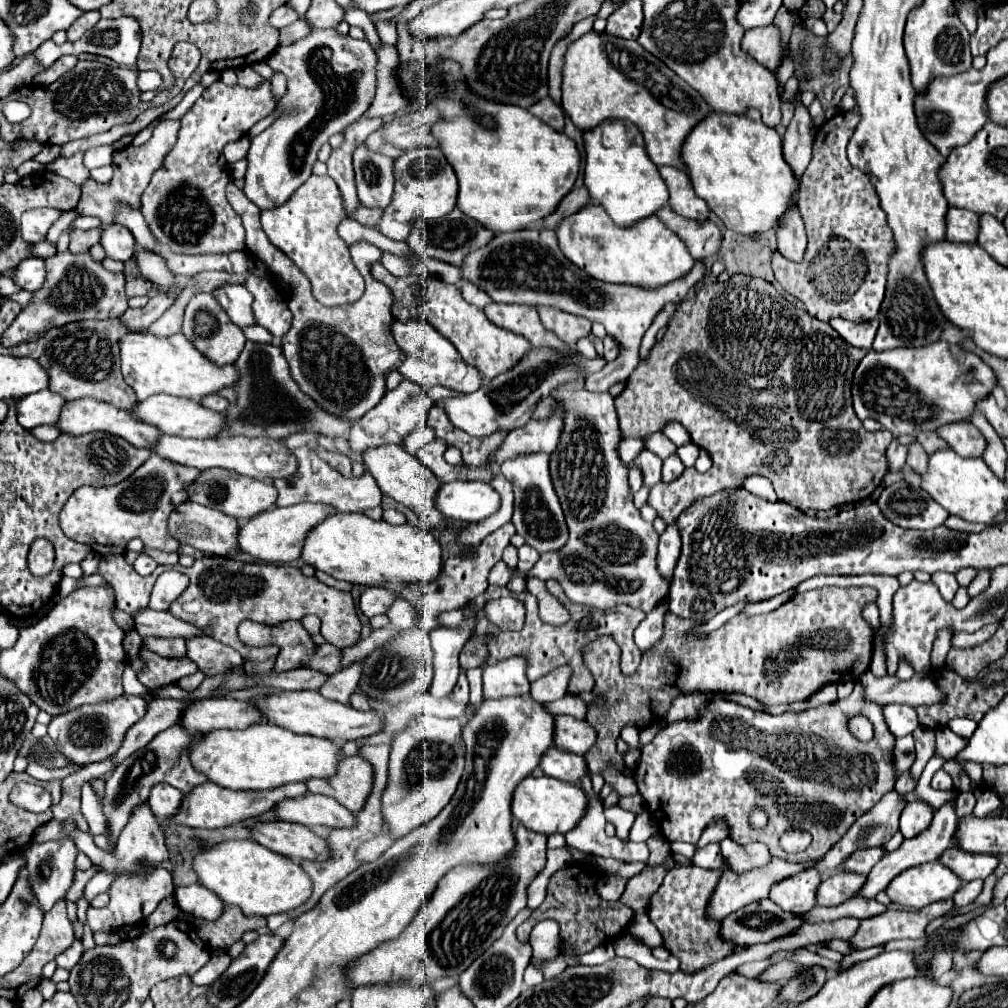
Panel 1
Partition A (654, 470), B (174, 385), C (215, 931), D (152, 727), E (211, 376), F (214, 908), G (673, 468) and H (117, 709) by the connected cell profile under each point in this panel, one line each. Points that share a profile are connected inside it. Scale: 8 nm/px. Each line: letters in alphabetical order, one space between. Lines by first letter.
A
B E
C
D
F
G
H

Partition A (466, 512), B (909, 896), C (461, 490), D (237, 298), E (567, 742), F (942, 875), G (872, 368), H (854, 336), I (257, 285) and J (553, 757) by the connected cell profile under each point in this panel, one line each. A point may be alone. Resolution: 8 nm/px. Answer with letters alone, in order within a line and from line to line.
A C
B F
D
E
G
H
I
J

